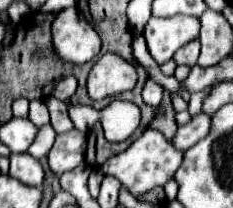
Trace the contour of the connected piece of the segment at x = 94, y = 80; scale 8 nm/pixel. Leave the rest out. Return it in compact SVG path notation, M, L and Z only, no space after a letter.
M103 55L89 73L87 89L91 99L105 99L117 95L121 91L129 91L135 87L137 71L133 63L121 61L115 55Z

